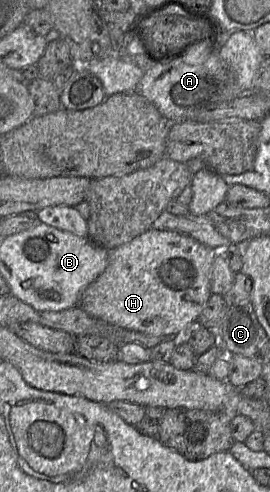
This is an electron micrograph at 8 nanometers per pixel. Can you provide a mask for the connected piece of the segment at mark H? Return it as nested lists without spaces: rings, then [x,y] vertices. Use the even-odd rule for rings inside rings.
[[[152,228],[135,237],[130,242],[108,251],[109,261],[106,269],[84,289],[81,294],[78,306],[91,317],[100,319],[104,322],[127,330],[137,331],[152,336],[181,336],[180,339],[182,339],[182,335],[188,326],[195,321],[198,321],[199,315],[206,306],[206,303],[212,294],[210,289],[211,270],[214,259],[219,251],[211,249],[187,235],[172,231],[159,231]]]

